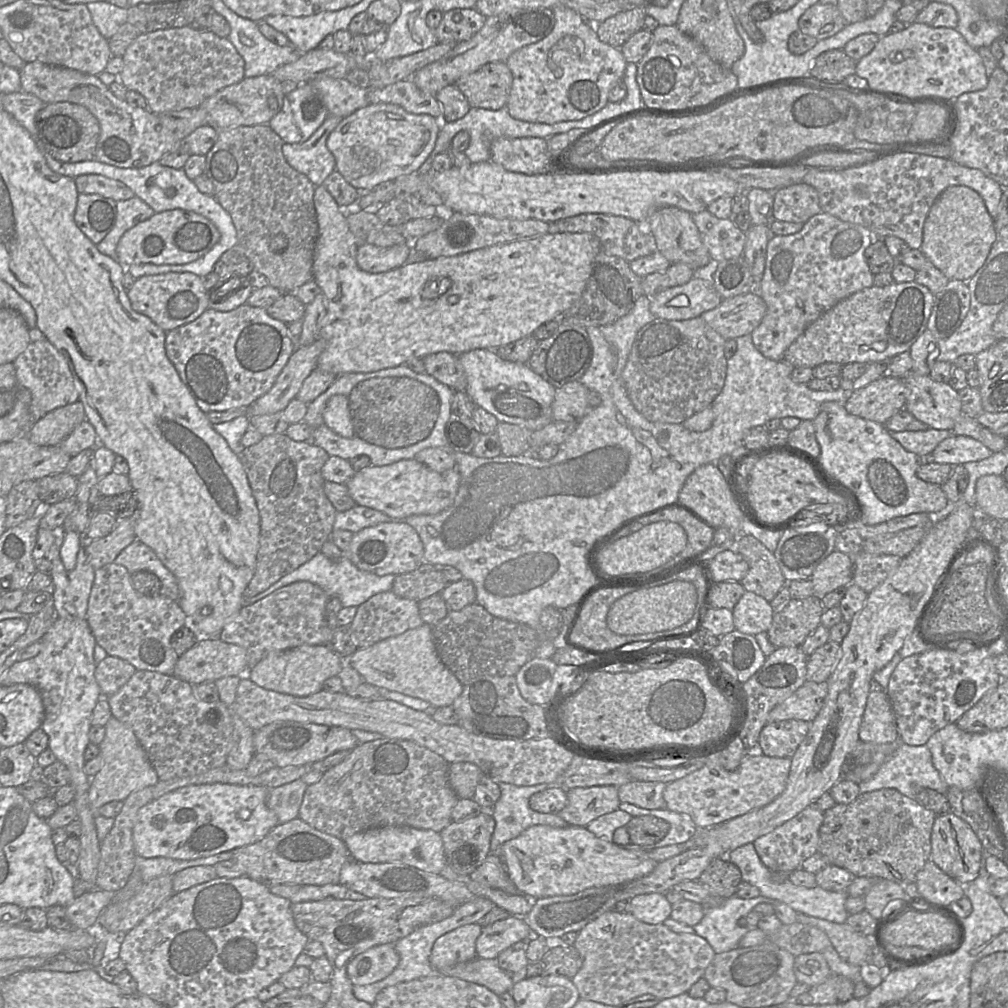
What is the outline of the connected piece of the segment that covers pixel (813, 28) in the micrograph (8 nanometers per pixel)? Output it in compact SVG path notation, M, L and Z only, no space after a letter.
M817 3L804 12L798 26L799 31L819 41L840 32L847 26L847 22L836 6Z

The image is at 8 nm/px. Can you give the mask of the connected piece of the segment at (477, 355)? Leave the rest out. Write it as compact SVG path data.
M474 349L457 355L466 375L464 392L476 407L481 407L499 422L516 424L536 431L552 419L551 406L556 388L527 364L500 358L494 349Z

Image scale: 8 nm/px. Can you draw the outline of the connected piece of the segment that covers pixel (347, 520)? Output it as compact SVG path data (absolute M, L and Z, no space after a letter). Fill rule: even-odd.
M356 505L347 511L343 511L343 512L337 511L337 514L335 516L335 521L333 524L333 532L336 532L338 530L347 530L355 534L364 528L375 526L379 523L391 522L391 521L400 521L400 520L394 520L389 516L387 516L386 514L384 514L383 512L380 512L378 510L365 507L362 505Z

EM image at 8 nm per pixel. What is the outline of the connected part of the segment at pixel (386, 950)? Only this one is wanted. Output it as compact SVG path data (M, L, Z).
M393 944L377 945L355 956L347 965L347 975L353 985L376 983L389 976L399 960Z

